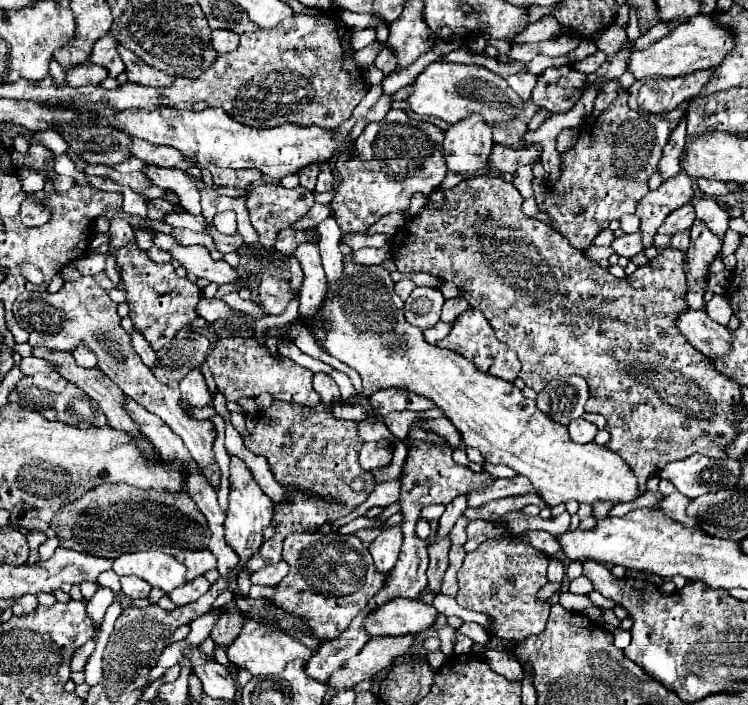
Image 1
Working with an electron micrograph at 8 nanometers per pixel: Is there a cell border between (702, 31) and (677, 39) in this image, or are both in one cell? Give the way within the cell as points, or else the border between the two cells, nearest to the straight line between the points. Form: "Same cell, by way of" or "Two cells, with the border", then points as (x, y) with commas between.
Same cell, by way of (690, 35)

